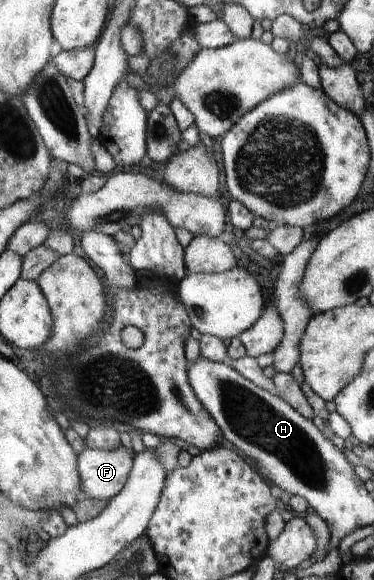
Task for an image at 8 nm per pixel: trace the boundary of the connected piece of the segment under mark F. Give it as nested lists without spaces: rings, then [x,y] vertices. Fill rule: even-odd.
[[[127,447],[112,450],[85,449],[79,456],[83,498],[110,501],[127,484],[134,468],[134,452]]]

